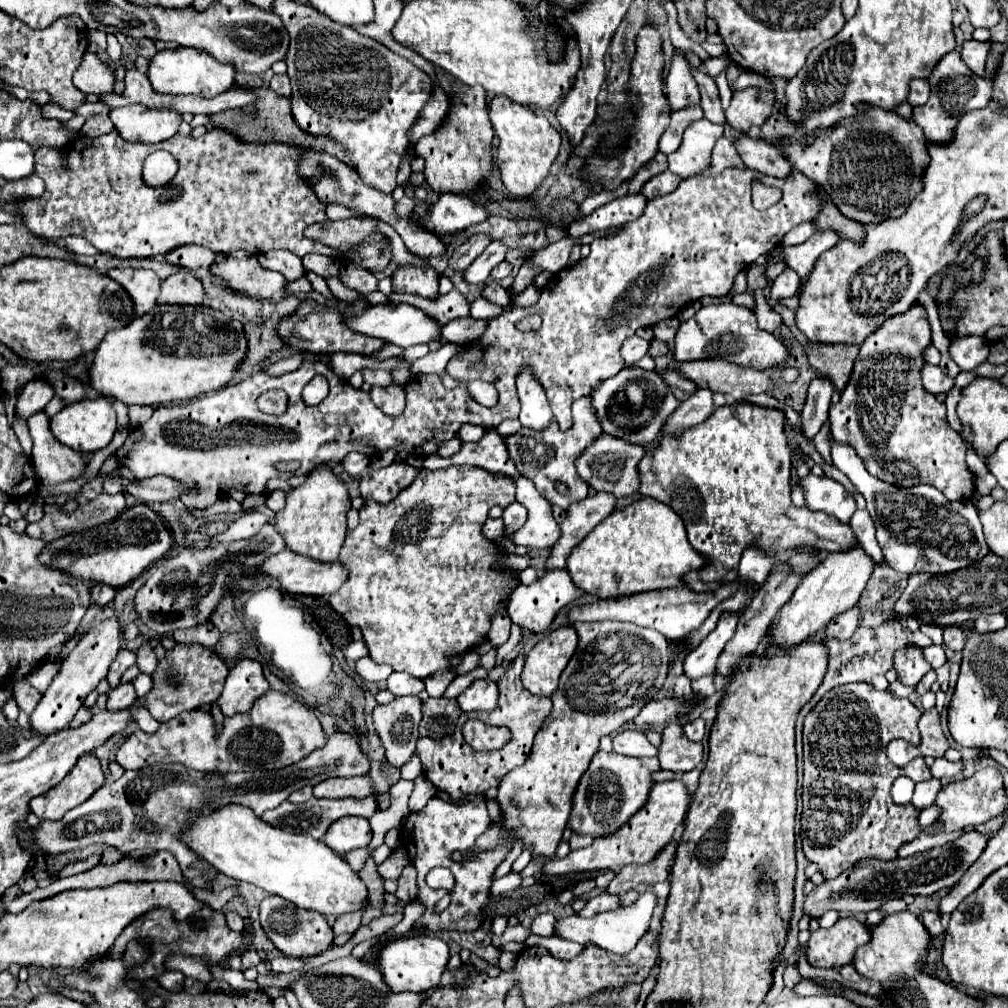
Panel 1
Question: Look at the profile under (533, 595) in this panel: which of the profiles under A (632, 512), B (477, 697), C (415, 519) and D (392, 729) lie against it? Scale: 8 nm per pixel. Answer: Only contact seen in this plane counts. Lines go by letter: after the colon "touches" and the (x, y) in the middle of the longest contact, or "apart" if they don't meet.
A: touches (572, 581)
B: apart
C: touches (510, 598)
D: apart

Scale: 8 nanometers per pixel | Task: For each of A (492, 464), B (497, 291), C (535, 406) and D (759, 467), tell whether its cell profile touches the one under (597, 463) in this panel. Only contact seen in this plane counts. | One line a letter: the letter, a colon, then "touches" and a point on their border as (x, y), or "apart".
A: apart
B: apart
C: apart
D: touches (638, 470)

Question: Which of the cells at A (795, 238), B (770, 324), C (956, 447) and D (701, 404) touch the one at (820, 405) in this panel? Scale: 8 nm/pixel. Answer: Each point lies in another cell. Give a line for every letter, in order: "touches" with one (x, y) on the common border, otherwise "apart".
A: apart
B: apart
C: touches (827, 411)
D: apart

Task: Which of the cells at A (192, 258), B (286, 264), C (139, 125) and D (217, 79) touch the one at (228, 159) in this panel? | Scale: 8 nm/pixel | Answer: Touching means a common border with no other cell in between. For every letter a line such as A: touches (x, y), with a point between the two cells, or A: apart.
A: touches (189, 243)
B: touches (282, 248)
C: touches (141, 142)
D: apart

